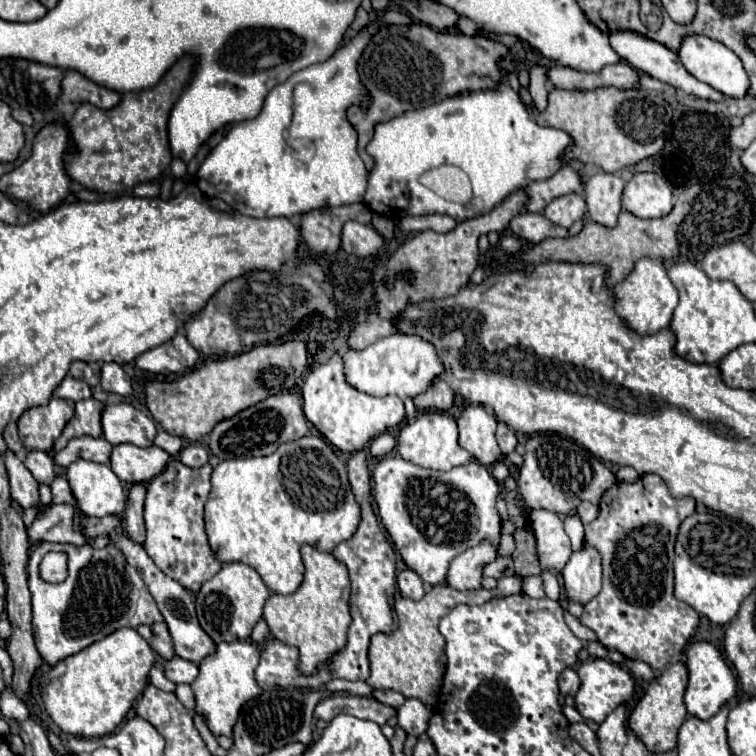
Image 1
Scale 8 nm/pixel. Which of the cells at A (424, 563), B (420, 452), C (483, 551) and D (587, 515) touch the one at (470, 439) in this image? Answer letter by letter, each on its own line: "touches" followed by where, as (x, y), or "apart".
A: touches (481, 463)
B: touches (458, 441)
C: apart
D: apart

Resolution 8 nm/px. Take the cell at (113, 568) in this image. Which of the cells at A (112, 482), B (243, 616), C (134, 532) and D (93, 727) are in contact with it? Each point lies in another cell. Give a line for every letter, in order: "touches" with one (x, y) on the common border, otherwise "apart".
A: apart
B: apart
C: apart
D: touches (90, 645)

